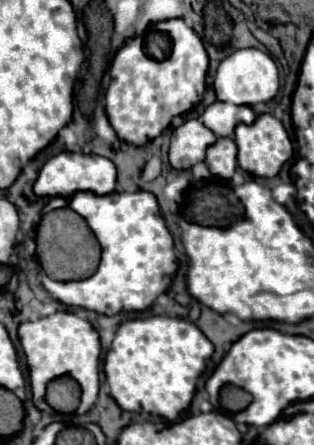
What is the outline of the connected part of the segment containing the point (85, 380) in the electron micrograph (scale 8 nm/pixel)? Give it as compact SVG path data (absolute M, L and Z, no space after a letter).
M56 312L52 316L26 322L18 330L22 348L26 352L26 360L30 366L30 386L32 386L32 398L34 404L48 416L52 416L52 408L46 404L46 386L50 380L58 376L72 376L82 386L82 402L78 408L78 414L86 414L100 388L100 376L98 376L98 362L100 362L100 338L98 332L92 328L88 320L78 318L72 312Z

